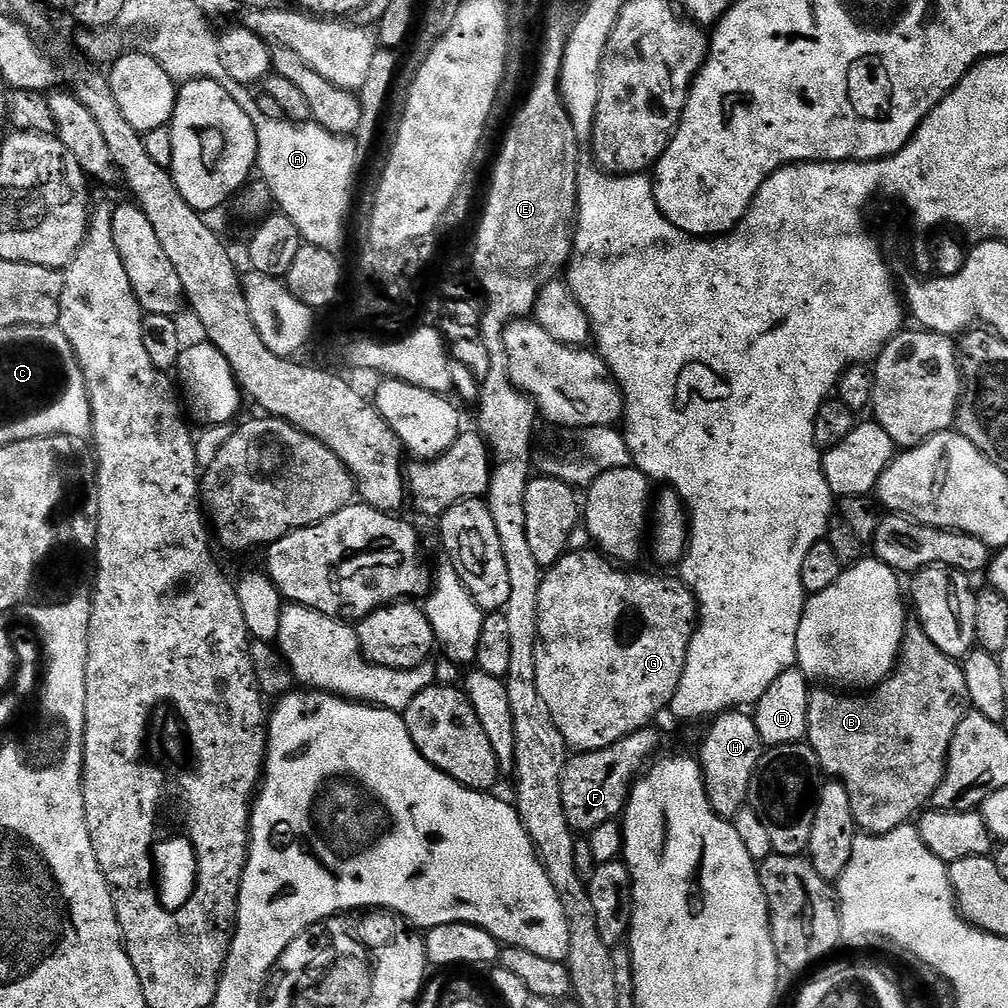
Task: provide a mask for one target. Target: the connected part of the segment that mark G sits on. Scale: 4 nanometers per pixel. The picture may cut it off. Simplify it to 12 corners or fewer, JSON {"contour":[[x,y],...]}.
{"contour":[[569,550],[536,681],[562,738],[649,727],[696,633],[683,579]]}

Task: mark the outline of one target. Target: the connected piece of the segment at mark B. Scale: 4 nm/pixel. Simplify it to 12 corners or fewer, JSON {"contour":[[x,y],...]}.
{"contour":[[912,622],[870,694],[813,691],[806,743],[857,829],[932,803],[966,674]]}

